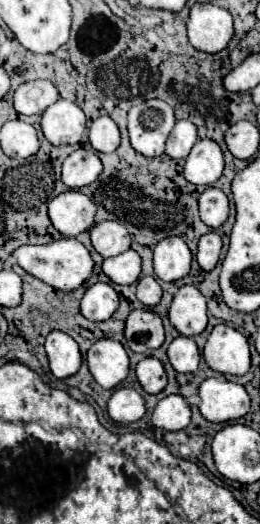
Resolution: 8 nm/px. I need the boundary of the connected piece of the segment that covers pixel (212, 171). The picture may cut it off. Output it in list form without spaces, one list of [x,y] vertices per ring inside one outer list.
[[[199,140],[185,162],[185,178],[193,184],[213,186],[221,178],[223,168],[225,160],[219,144],[213,140]]]

